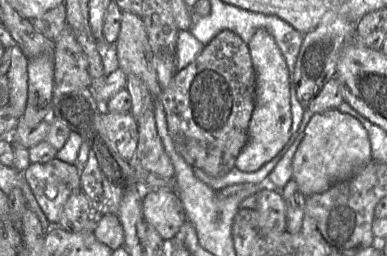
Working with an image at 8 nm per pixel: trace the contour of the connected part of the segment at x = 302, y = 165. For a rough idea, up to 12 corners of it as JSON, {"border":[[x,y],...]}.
{"border":[[331,109],[311,116],[292,159],[308,197],[370,160],[363,125]]}

